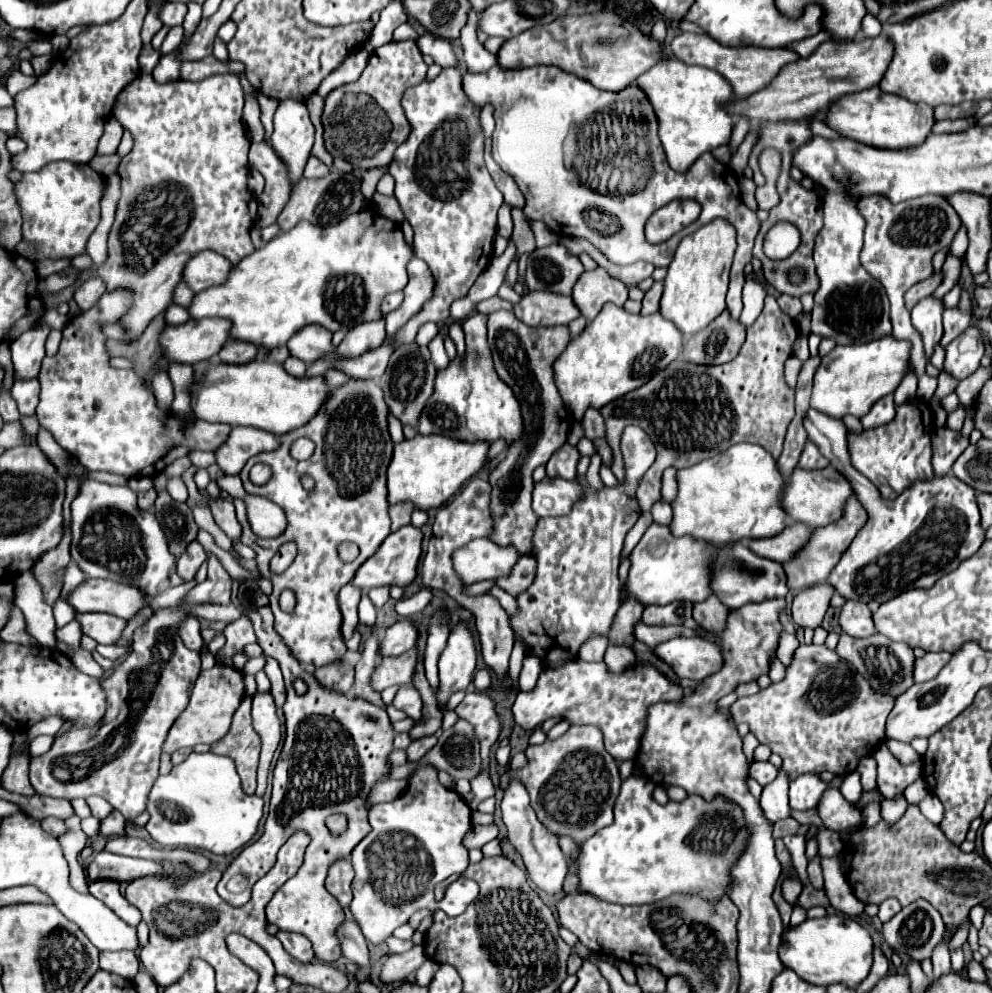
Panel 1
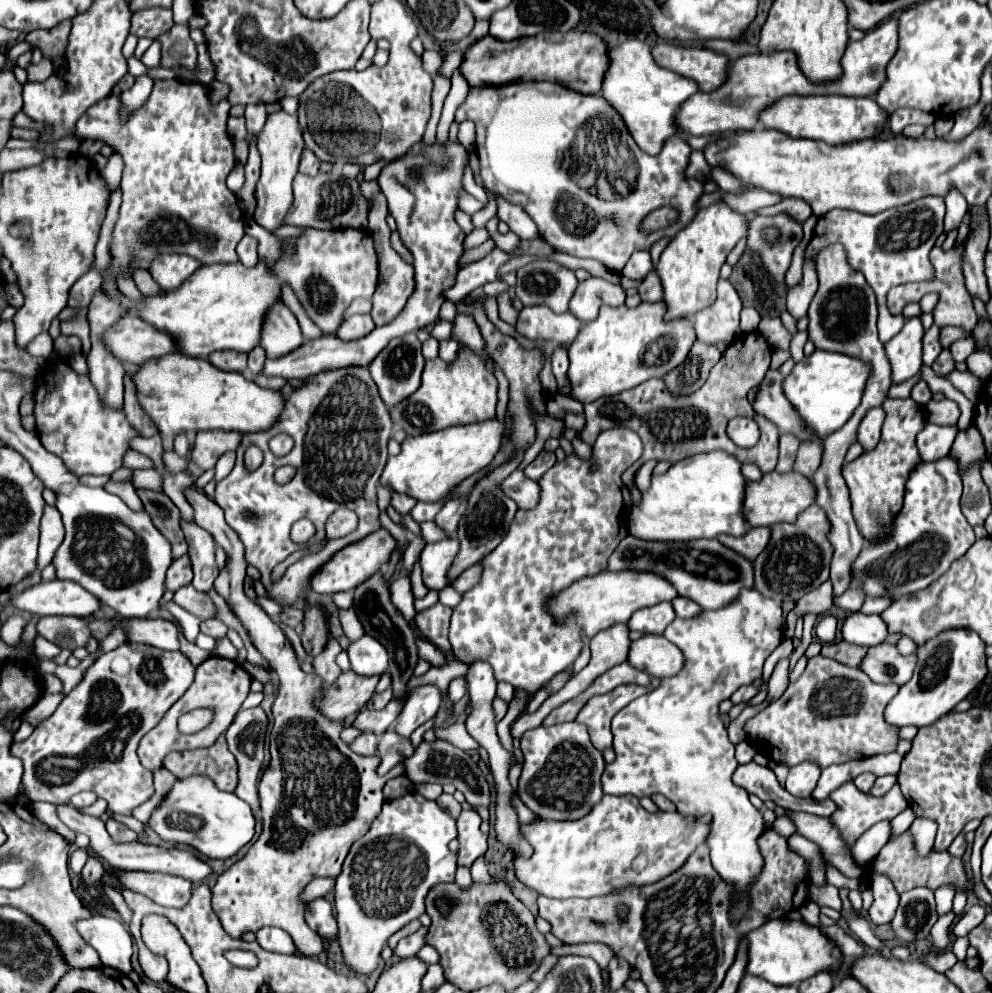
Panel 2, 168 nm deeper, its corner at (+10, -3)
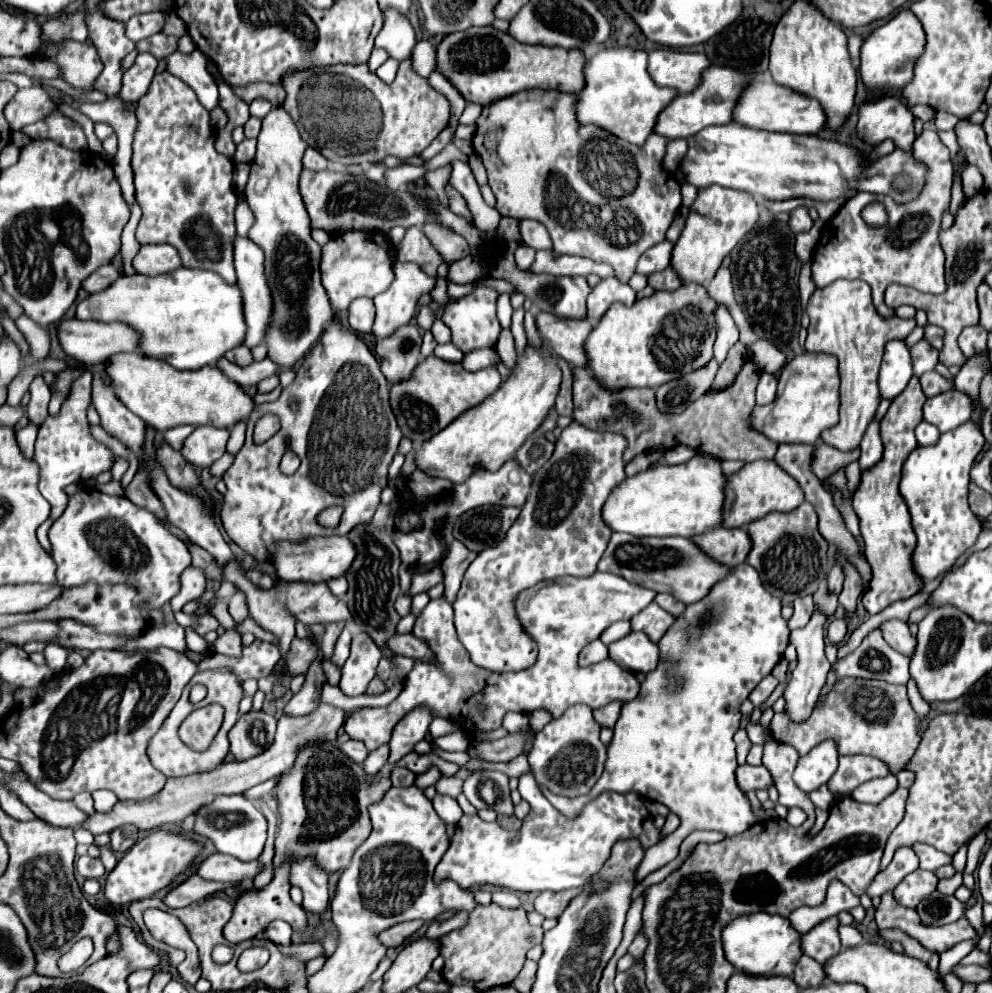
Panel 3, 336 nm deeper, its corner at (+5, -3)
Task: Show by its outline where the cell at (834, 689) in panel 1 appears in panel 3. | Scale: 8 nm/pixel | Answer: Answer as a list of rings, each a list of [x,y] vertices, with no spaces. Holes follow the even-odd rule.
[[[846,678],[836,680],[822,704],[816,704],[810,718],[802,720],[802,724],[794,724],[786,712],[778,712],[770,722],[770,730],[774,740],[792,744],[800,756],[810,752],[822,740],[834,740],[840,756],[868,754],[884,760],[892,774],[896,774],[912,758],[920,744],[920,736],[916,732],[918,724],[916,712],[906,696],[906,686],[896,686],[882,680]]]

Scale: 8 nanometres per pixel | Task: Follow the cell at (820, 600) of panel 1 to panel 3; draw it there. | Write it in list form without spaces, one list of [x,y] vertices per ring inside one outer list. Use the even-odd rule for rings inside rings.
[[[834,566],[832,570],[830,570],[830,574],[828,574],[828,592],[830,594],[840,594],[840,590],[842,590],[842,570],[840,570],[840,566]]]

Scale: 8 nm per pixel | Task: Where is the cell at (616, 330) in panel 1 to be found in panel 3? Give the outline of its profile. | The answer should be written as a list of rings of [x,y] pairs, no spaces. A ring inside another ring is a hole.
[[[684,284],[674,292],[654,292],[648,298],[636,300],[632,306],[612,304],[584,344],[588,358],[586,368],[606,388],[658,388],[694,372],[714,356],[714,308],[716,302],[708,298],[706,288],[700,284]],[[666,326],[670,326],[670,332],[660,334]],[[656,334],[658,360],[650,346]]]

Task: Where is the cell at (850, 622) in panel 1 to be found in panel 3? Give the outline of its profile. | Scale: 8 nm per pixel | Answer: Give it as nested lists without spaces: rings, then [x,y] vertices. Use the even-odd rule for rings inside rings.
[[[886,620],[880,624],[882,630],[882,638],[898,652],[912,656],[914,646],[916,646],[916,638],[910,636],[910,630],[906,626],[906,622],[902,620]]]

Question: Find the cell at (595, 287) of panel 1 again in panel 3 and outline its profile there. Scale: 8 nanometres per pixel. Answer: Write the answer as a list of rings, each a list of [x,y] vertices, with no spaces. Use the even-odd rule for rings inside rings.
[[[604,278],[598,282],[598,286],[592,288],[586,300],[588,318],[600,320],[612,302],[622,302],[628,306],[634,304],[634,300],[636,300],[636,292],[628,284],[622,284],[618,278]]]

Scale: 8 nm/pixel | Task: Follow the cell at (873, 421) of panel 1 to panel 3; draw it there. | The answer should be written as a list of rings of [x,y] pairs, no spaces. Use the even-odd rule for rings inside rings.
[[[872,420],[862,442],[860,442],[860,466],[862,470],[872,468],[880,458],[882,458],[882,440],[880,440],[880,432],[878,432],[878,424],[880,420]]]

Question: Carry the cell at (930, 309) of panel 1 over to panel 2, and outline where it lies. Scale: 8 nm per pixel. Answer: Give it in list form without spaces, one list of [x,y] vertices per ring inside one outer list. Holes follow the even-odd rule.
[[[909,318],[903,330],[885,344],[885,354],[891,364],[891,380],[899,384],[915,376],[921,368],[921,336],[925,334],[919,318]]]

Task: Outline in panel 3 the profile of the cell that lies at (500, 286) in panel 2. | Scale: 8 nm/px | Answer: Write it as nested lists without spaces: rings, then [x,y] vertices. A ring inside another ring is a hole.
[[[504,328],[504,330],[500,332],[500,338],[498,338],[498,342],[496,342],[496,352],[498,352],[500,358],[502,358],[502,364],[504,364],[508,370],[512,370],[518,356],[516,356],[516,350],[514,350],[514,337],[512,332],[510,332],[510,328]]]

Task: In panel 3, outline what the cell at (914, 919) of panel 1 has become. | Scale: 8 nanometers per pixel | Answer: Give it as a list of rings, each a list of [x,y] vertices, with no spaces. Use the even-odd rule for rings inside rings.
[[[934,890],[932,894],[924,896],[918,906],[916,912],[922,920],[924,926],[944,926],[950,924],[954,920],[958,920],[960,916],[964,916],[968,904],[958,902],[954,896],[946,896],[938,890]]]

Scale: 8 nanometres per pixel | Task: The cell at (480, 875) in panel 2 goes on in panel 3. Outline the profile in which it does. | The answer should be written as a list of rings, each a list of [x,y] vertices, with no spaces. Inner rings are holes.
[[[494,890],[492,892],[492,900],[504,908],[518,908],[520,906],[520,900],[516,898],[514,892],[510,890]]]

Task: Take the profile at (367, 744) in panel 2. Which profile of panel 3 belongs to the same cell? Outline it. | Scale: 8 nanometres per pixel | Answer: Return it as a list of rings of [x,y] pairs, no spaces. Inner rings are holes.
[[[348,740],[348,742],[340,744],[340,750],[342,750],[348,758],[352,758],[356,764],[362,764],[362,762],[366,760],[366,756],[370,754],[370,752],[366,752],[366,748],[364,748],[364,744],[362,744],[360,740]]]

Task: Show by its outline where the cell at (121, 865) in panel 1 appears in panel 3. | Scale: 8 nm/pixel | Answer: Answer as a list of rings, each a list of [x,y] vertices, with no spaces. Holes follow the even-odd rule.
[[[192,874],[188,876],[182,884],[174,886],[164,898],[162,902],[168,906],[168,908],[184,908],[184,906],[190,906],[192,902],[200,900],[200,898],[206,898],[208,894],[214,894],[218,890],[224,890],[232,884],[218,884],[218,882],[208,882],[208,880],[202,880],[200,876]]]

